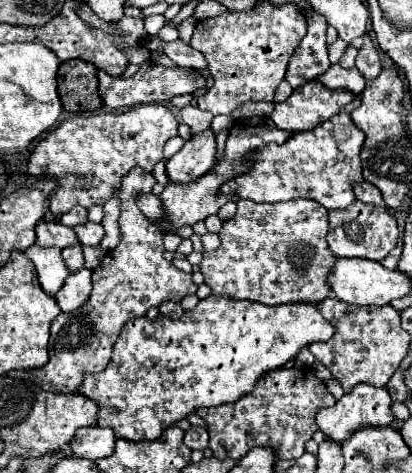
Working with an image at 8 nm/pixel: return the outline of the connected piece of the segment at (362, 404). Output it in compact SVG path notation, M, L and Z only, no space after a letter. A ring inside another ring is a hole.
M357 384L353 388L353 392L345 394L333 408L323 408L317 412L317 424L321 428L321 432L341 444L343 440L347 440L357 428L361 428L361 424L369 424L369 426L389 426L393 422L393 414L391 414L391 398L389 392L385 388L377 388L371 384Z

